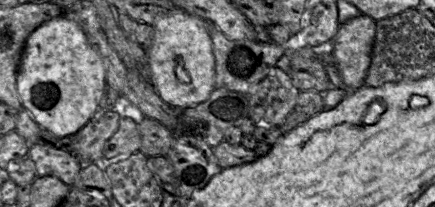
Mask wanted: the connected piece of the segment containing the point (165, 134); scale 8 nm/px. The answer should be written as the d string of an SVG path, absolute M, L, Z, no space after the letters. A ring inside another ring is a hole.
M143 117L138 124L141 138L140 150L146 157L166 156L174 142L175 135L159 121Z

